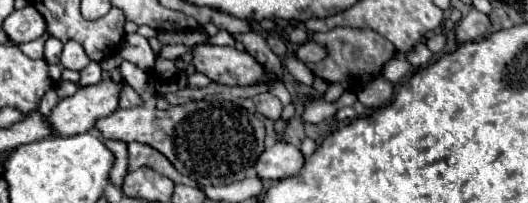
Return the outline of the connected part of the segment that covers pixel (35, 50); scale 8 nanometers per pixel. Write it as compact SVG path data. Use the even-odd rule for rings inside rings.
M45 33L41 39L35 39L33 43L21 43L21 51L27 55L27 57L31 57L31 59L41 59L43 57L43 45L45 45L45 39L49 39L51 35L49 33Z

